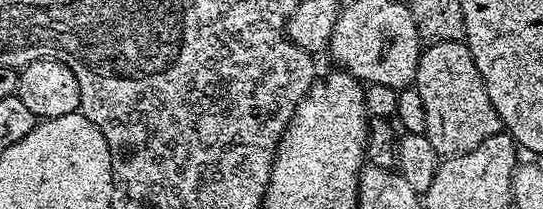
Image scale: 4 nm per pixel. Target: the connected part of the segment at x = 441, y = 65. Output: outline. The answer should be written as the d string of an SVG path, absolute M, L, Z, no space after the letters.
M440 41L429 44L418 58L414 83L420 98L424 100L425 134L439 156L468 153L476 149L480 141L488 141L488 137L503 130L500 117L492 105L492 97L488 97L484 77L480 77L480 69L476 69L476 61L465 42Z

